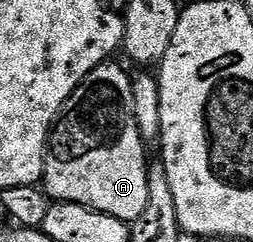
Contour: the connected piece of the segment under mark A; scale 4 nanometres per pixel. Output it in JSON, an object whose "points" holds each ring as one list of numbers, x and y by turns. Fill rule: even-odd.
{"points":[[116,61,98,65,80,82,78,89,74,89,74,93,66,101,63,114,56,120,52,133,48,136,42,187,49,200,93,207,94,210,110,217,118,217,129,225,142,217,148,204,150,162,148,163,148,155,144,152,147,151,146,145,134,121,133,105,132,75,124,72]]}

